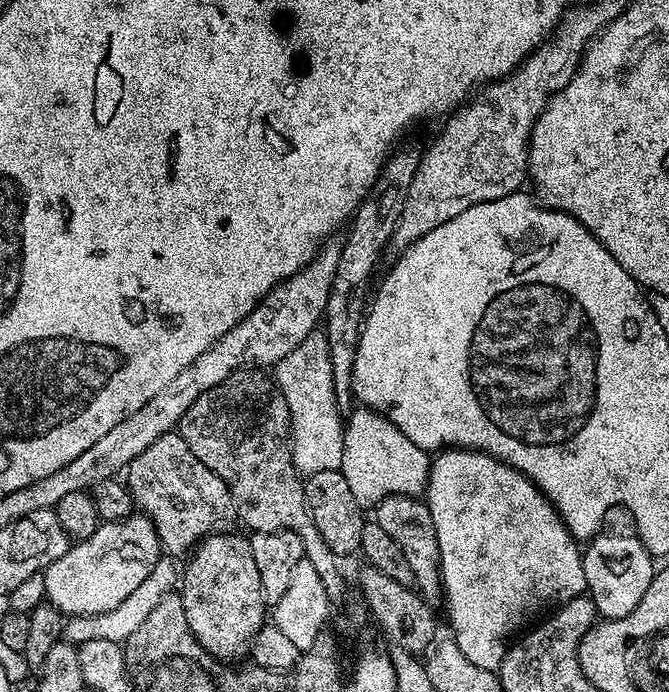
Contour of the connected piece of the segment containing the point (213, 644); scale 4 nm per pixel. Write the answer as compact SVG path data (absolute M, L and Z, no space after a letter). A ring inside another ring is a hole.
M225 530L205 536L194 551L187 557L188 565L184 568L184 585L178 588L182 598L182 606L186 610L186 622L194 634L194 638L221 662L236 662L239 656L247 657L252 639L260 628L265 627L264 608L266 601L262 590L262 578L258 578L258 566L254 563L252 541L247 535L231 536Z

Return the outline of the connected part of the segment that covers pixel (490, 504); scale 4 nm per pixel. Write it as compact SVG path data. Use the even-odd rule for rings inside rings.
M450 448L437 451L431 457L428 469L426 503L434 520L434 534L438 538L440 584L442 591L444 590L444 604L448 607L448 624L452 627L451 639L458 646L460 653L470 662L474 662L474 666L496 672L503 662L504 656L508 653L510 641L520 632L516 624L520 624L520 620L524 620L524 616L528 616L528 612L536 612L536 608L540 608L540 604L544 604L544 600L548 600L551 609L555 609L561 604L585 595L587 582L586 575L583 574L581 545L568 533L567 526L556 513L556 507L536 489L536 483L527 480L521 472L514 470L509 464L503 464L502 461L487 456L485 452L474 452L471 448Z

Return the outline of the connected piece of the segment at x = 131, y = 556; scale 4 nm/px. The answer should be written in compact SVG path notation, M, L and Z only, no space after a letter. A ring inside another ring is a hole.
M133 514L125 520L100 522L89 537L75 541L58 562L44 569L47 603L68 618L112 612L147 582L160 556L160 539L147 516Z

